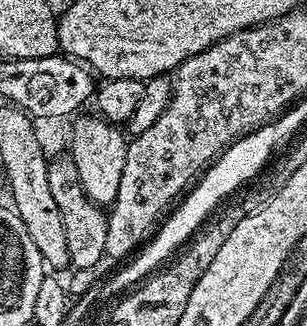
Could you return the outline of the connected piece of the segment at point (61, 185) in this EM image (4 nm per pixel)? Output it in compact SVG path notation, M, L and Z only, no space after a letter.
M69 153L51 158L47 165L49 188L53 200L60 209L61 220L68 239L68 255L71 268L86 271L97 265L106 255L108 241L107 212L99 204L93 203L80 185L80 173L76 173L76 161Z

